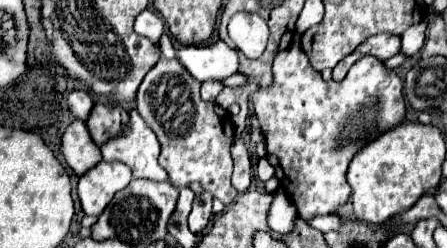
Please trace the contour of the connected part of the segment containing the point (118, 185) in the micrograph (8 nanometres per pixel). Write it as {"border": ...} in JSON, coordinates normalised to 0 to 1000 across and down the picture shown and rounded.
{"border":[[[224,649],[174,730],[174,802],[192,867],[224,867],[251,794],[291,738],[291,673],[277,657]]]}

